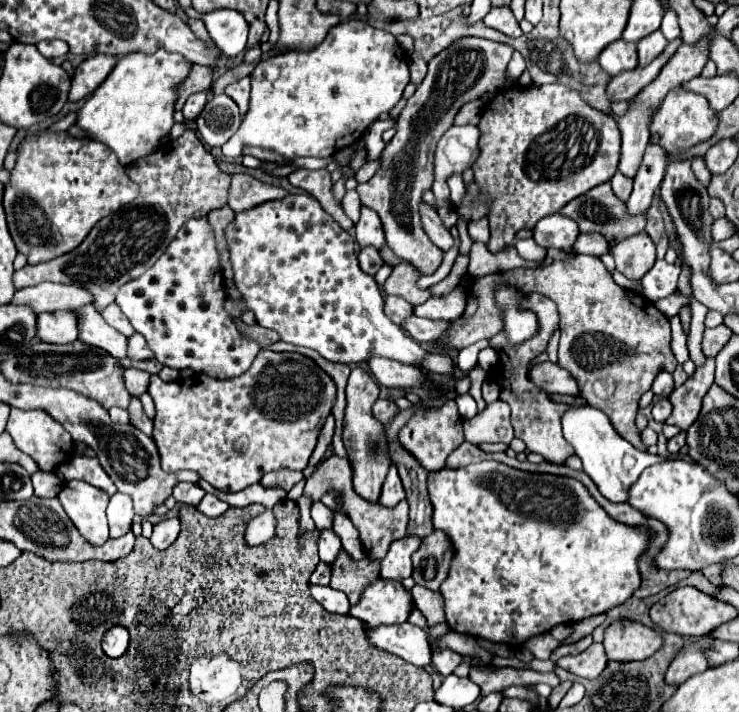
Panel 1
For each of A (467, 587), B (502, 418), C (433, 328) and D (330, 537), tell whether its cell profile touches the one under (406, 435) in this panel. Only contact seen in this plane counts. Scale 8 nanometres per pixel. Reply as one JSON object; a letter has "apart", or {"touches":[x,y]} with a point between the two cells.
{"A":{"touches":[436,471]},"B":{"touches":[463,431]},"C":"apart","D":"apart"}

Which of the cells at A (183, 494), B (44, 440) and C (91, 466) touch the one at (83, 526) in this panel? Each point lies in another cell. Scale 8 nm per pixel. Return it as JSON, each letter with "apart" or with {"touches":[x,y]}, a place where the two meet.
{"A":"apart","B":"apart","C":{"touches":[89,484]}}

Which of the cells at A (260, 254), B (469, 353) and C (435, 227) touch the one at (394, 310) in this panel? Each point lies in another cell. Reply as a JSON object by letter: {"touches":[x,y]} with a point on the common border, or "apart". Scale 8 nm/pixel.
{"A":{"touches":[386,314]},"B":"apart","C":"apart"}

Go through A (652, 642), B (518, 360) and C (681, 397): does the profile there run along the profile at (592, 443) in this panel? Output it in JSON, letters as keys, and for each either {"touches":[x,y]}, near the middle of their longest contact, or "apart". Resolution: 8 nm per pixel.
{"A":"apart","B":{"touches":[562,431]},"C":"apart"}

